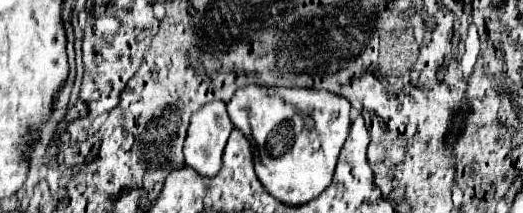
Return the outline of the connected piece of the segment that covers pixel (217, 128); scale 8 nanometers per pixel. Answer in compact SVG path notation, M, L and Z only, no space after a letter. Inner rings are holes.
M209 102L191 118L185 138L185 164L201 176L215 176L221 170L223 150L233 130L225 102Z

